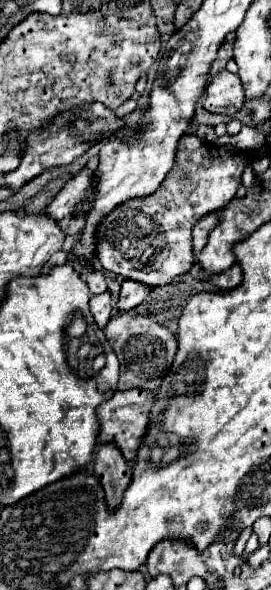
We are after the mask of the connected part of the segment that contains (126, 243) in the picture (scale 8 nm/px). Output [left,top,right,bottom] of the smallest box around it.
[96,135,246,287]

